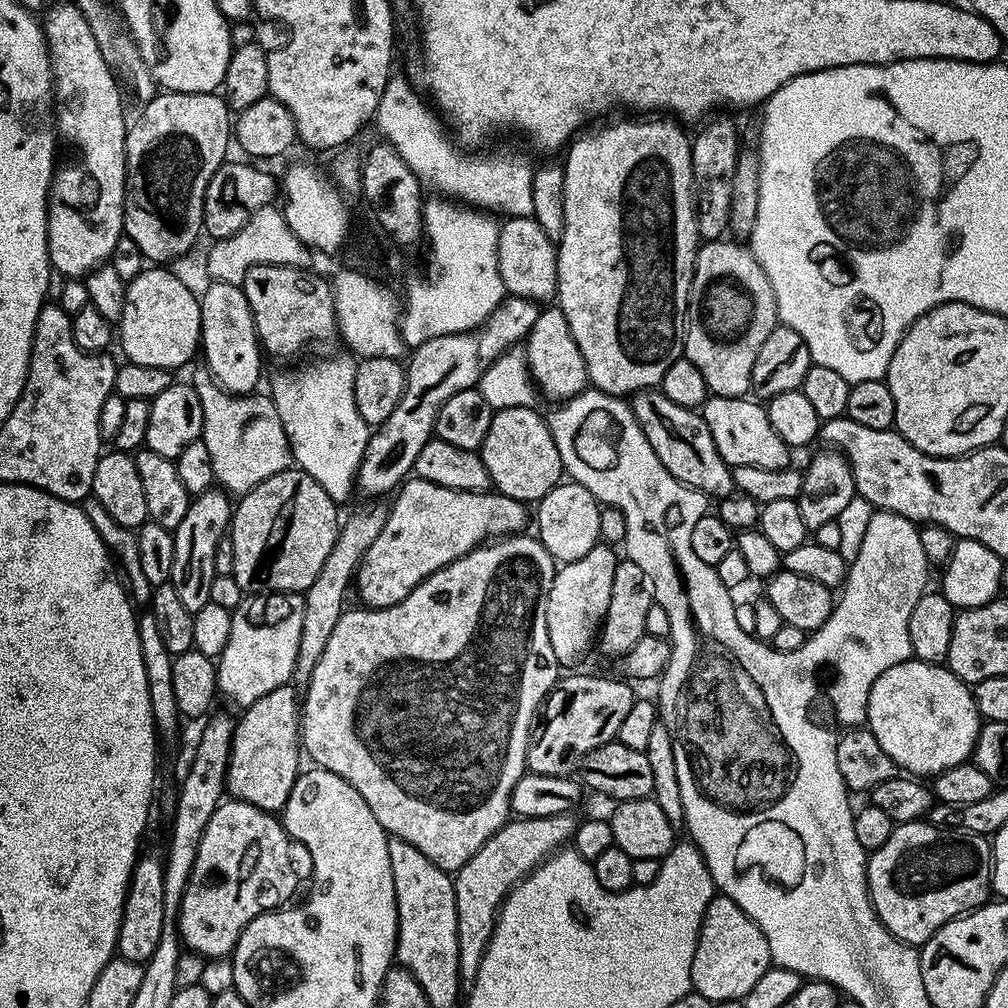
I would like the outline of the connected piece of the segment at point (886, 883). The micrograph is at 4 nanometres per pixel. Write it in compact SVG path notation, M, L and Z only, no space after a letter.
M923 819L896 824L886 846L868 856L868 896L881 924L903 944L922 946L946 922L989 903L992 890L992 845L989 837L953 830Z

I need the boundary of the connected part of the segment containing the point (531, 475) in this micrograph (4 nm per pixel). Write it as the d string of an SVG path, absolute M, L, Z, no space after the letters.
M535 407L502 408L493 411L490 430L486 430L486 438L479 446L480 457L488 471L491 487L504 496L509 496L521 502L539 502L543 496L550 494L554 486L561 483L565 475L564 463L558 454L558 446L548 429L548 421L543 415L536 413Z

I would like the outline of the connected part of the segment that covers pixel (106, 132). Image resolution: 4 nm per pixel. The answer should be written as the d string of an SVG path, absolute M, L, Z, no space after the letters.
M68 2L68 4L60 4L49 7L46 12L46 17L43 21L42 27L44 30L44 38L48 42L48 53L50 55L50 67L52 69L52 79L54 81L54 115L58 123L58 132L61 137L64 136L70 143L76 147L76 152L80 157L77 158L73 164L68 164L64 169L61 167L55 173L52 190L49 197L48 206L48 258L52 261L52 267L57 273L61 272L61 277L64 278L84 278L89 273L95 272L101 264L111 261L115 249L119 246L120 240L124 236L124 195L126 194L126 186L128 185L128 159L126 158L126 138L128 137L128 128L126 127L126 120L124 124L124 104L120 101L120 88L116 85L117 77L114 75L114 69L111 64L104 60L104 55L98 42L94 30L90 26L90 22L86 22L86 18L82 14L82 10L75 2Z

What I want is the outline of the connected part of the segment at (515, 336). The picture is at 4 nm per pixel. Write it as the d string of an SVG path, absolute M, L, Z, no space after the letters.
M509 295L490 313L488 319L479 328L470 332L450 334L449 336L435 336L427 340L425 344L418 345L411 353L412 357L406 360L404 389L402 390L402 398L398 398L398 406L394 406L393 412L390 413L390 418L386 418L386 422L382 422L369 435L368 445L364 451L360 469L356 471L356 482L359 491L364 491L368 496L376 496L372 498L380 498L383 492L395 493L400 485L409 479L412 467L422 450L422 446L426 446L426 442L433 439L438 410L442 410L442 406L450 398L454 398L454 394L458 394L467 388L477 387L486 369L503 352L515 349L519 345L516 344L519 340L520 343L527 341L534 322L538 322L540 311L542 311L542 308L537 301Z

